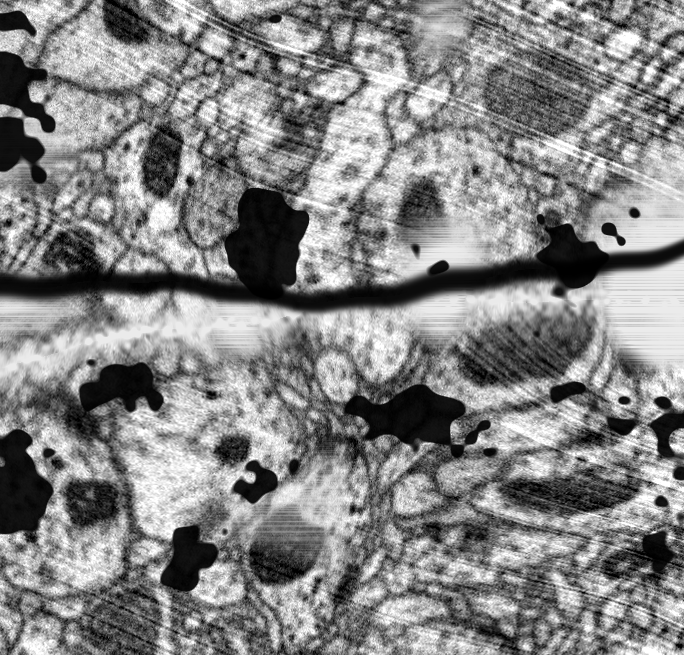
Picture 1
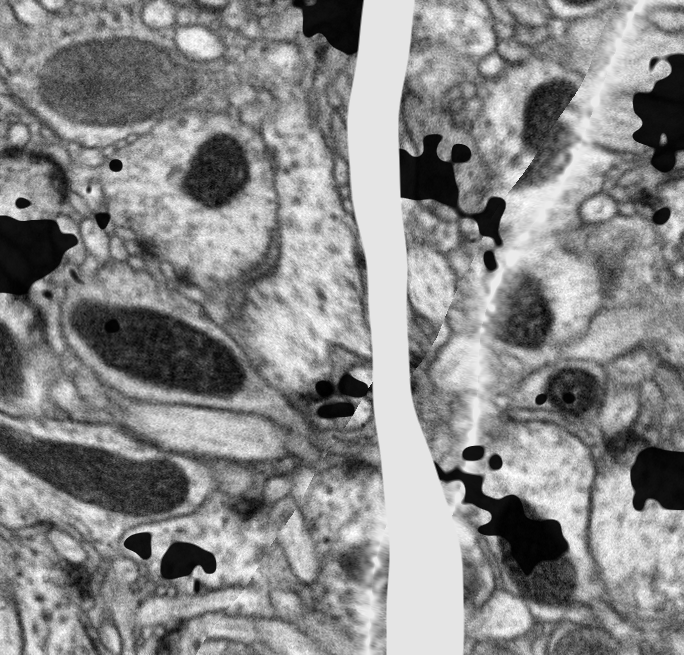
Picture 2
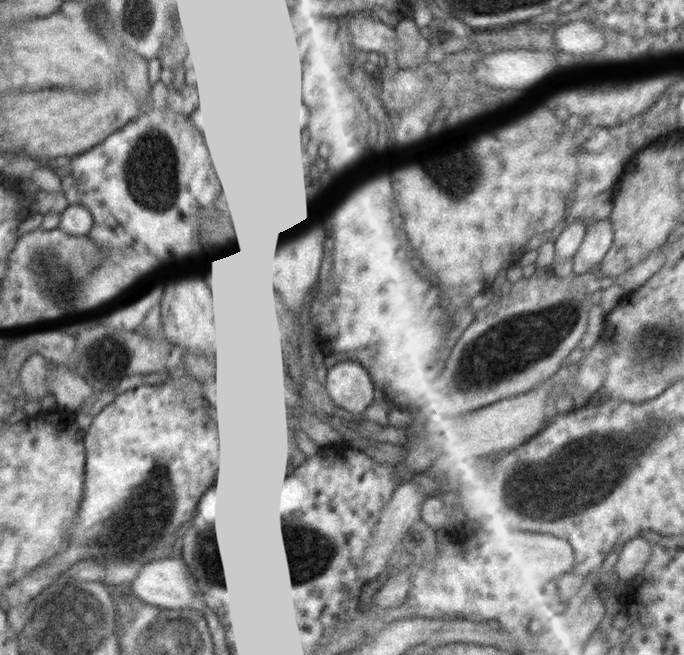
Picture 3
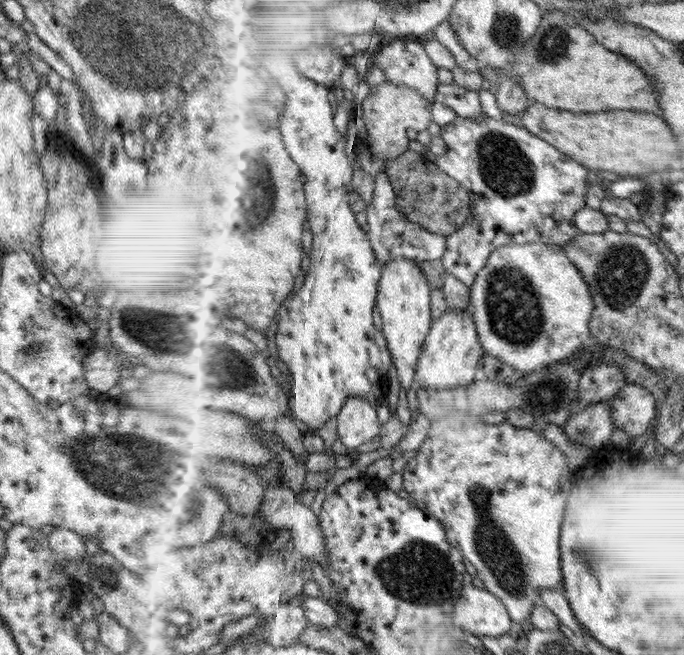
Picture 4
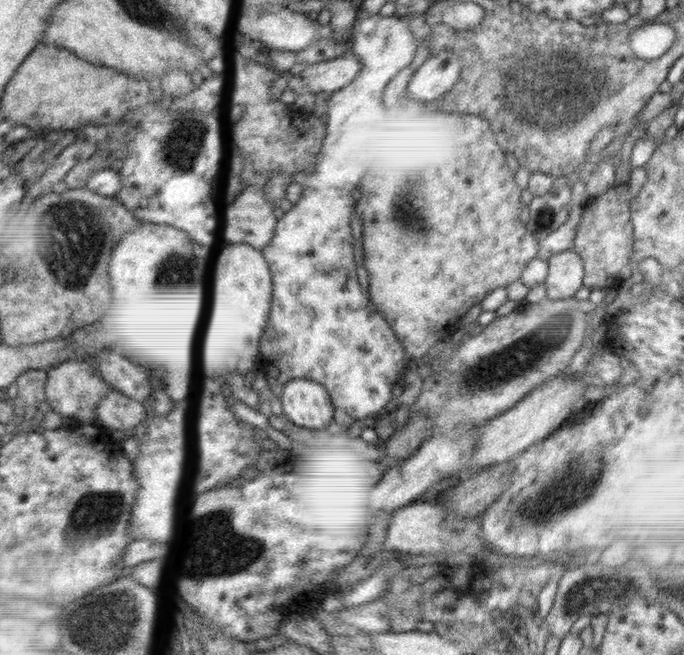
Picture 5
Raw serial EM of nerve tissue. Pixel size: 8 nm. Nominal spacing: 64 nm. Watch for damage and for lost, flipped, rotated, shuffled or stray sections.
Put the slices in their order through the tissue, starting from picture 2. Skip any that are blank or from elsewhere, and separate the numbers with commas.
2, 3, 4, 1, 5

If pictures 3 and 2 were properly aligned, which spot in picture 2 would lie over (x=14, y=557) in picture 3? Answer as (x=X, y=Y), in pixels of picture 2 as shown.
(x=638, y=603)

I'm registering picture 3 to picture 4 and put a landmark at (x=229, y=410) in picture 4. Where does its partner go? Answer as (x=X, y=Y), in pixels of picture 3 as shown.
(x=484, y=405)

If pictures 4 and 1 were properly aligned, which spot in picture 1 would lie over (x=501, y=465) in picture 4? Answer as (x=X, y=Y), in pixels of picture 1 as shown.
(x=201, y=422)

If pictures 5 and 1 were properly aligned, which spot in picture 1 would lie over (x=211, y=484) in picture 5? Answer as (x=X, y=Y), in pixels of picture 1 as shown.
(x=282, y=478)

